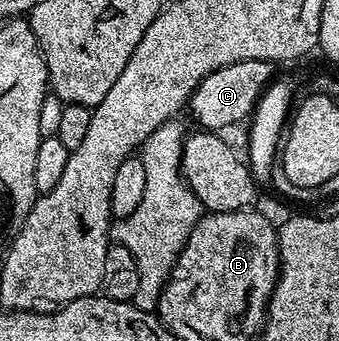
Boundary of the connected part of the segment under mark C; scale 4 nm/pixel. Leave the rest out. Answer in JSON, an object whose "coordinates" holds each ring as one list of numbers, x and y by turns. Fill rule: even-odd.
{"coordinates":[[246,61,225,65,223,69,212,71,212,75,205,77,196,87,196,91,190,96,188,102,189,112,194,112,194,117,199,121,201,128,206,131,226,131,229,125,234,125,237,121,244,122,254,112,255,105,263,92,270,85,272,78,275,76,275,66,269,61]]}

